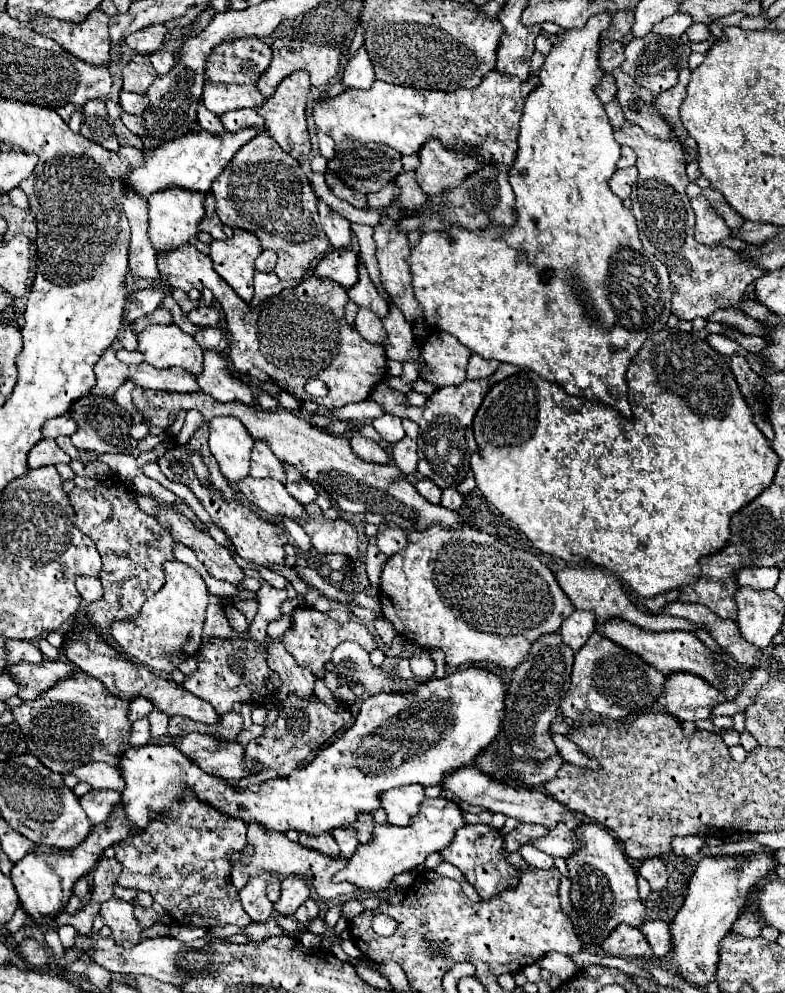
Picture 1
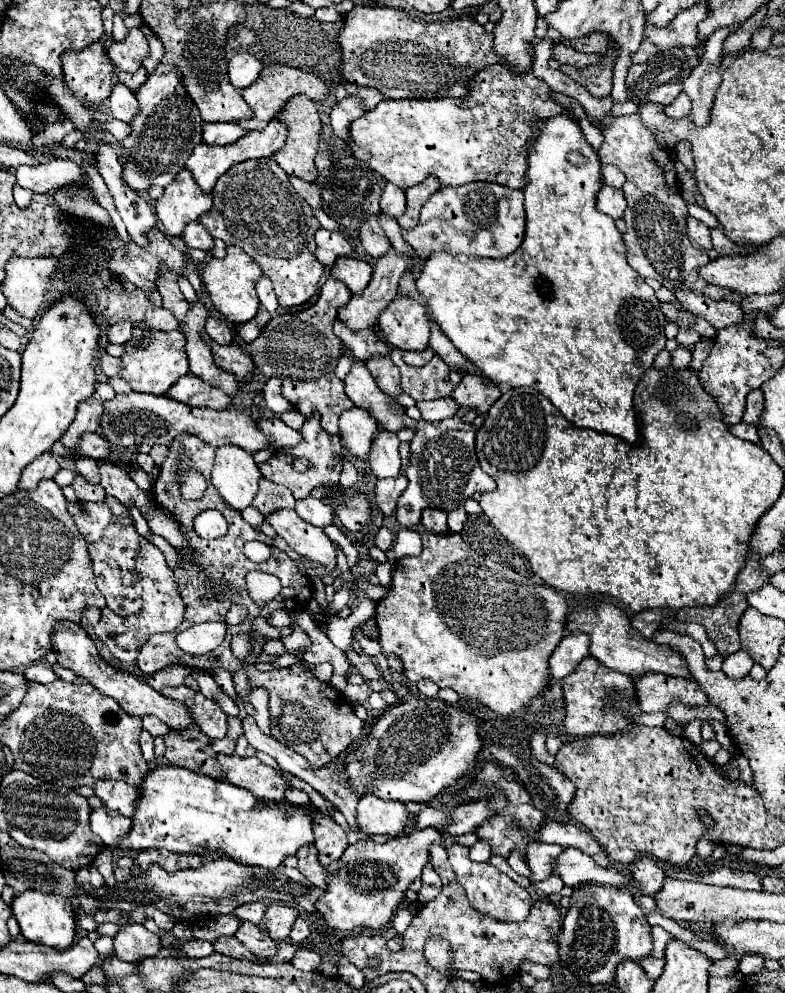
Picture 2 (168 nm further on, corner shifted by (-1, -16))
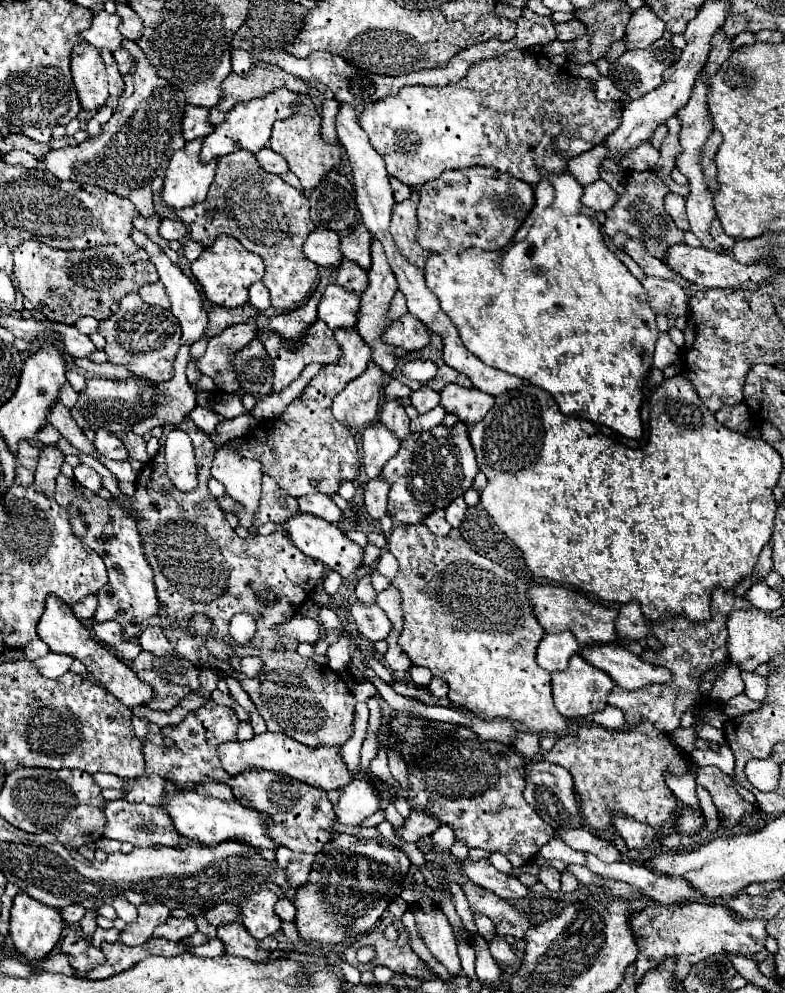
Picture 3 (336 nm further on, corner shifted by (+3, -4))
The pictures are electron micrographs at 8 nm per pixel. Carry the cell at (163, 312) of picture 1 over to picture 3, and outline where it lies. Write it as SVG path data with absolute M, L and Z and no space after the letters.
M158 280L158 282L152 282L152 284L146 284L146 286L140 290L140 296L142 296L142 300L146 300L146 302L152 304L152 306L170 308L168 294L166 294L164 284L162 284L160 280Z

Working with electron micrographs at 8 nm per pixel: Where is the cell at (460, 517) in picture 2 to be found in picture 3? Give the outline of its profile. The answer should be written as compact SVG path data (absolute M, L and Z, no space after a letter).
M456 498L448 508L446 508L446 520L450 522L452 528L458 528L462 518L464 518L464 512L466 512L466 502L464 498Z

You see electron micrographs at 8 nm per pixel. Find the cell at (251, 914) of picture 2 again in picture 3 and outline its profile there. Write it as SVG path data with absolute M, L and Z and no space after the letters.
M218 904L216 908L212 908L210 912L206 912L206 920L208 924L212 926L222 926L222 924L230 924L238 918L238 914L234 912L234 906L232 904Z

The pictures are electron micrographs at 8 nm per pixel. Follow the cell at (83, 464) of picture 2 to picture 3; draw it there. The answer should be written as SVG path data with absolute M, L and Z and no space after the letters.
M80 464L80 466L74 468L74 478L76 478L84 488L88 488L88 490L92 490L92 492L98 492L98 490L102 488L102 478L100 478L92 468L88 468L88 466L84 466L84 464Z

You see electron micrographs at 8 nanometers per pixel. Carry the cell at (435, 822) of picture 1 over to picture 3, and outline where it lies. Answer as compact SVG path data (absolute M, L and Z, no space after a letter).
M338 834L326 844L326 848L322 848L322 852L318 852L308 882L296 890L294 924L298 928L300 938L308 944L328 944L322 948L332 948L334 944L346 944L358 934L370 932L384 916L390 902L396 900L398 894L404 890L404 878L408 874L408 868L410 860L402 850L388 850L374 840L360 840L350 834Z

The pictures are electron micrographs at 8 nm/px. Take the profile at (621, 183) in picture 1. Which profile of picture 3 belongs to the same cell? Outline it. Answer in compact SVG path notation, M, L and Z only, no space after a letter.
M596 180L584 186L582 204L592 208L594 212L606 212L614 206L614 202L616 202L616 192L604 180Z

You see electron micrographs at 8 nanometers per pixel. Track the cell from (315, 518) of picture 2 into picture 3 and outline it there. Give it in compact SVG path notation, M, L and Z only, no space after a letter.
M320 492L310 494L310 496L300 496L298 504L300 504L300 512L318 516L318 518L322 518L326 522L332 522L332 524L336 524L342 516L342 510L332 502L332 498L330 496L326 498Z

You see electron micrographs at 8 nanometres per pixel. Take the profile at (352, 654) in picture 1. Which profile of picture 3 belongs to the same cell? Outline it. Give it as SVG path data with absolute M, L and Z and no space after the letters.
M300 614L292 616L284 624L278 624L274 630L280 636L288 636L288 638L298 640L298 642L316 644L318 638L320 638L320 624L314 618L306 618L306 616L300 616Z

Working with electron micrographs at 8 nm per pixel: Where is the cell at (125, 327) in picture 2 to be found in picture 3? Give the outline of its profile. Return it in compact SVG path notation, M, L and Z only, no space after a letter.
M80 318L76 324L74 324L82 334L92 334L98 330L98 320L96 318Z

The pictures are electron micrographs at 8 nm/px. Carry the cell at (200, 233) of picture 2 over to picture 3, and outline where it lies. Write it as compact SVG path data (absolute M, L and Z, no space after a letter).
M162 218L160 228L158 228L158 234L160 234L164 240L182 240L182 238L186 238L188 230L186 230L186 226L180 224L178 220Z

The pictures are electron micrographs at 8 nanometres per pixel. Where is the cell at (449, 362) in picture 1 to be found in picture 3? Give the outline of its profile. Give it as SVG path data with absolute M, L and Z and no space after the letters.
M422 386L420 390L410 394L410 402L418 410L418 414L426 414L438 406L438 392L434 392L428 386Z

